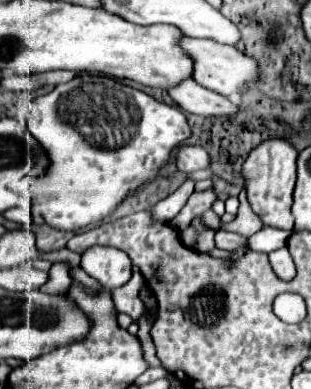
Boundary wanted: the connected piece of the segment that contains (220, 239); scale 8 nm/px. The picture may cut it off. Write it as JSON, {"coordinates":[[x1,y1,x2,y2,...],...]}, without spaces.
{"coordinates":[[217,231,215,233,215,243,219,249,237,249,237,245,247,247,247,237,239,233,227,233,227,231]]}

